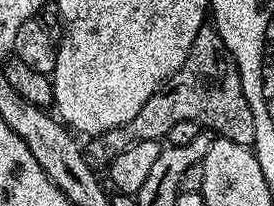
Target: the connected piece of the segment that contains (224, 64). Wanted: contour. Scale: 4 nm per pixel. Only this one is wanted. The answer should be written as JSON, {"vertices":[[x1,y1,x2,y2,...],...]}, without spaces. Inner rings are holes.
{"vertices":[[203,25,200,33,196,33,196,41,192,41,192,49,188,49,184,65,180,65,177,73,162,84,160,90,152,93,148,101,144,101,140,113,136,113,132,121,124,121,124,125,116,129,89,136,84,143,84,154,95,168,109,168,112,160,133,143,165,140,167,126,176,121,196,121,200,125,208,125,209,130,221,138,236,141,236,145,253,148,256,117,252,117,248,97,244,97,244,85,240,81,236,61,228,45,224,45,220,33,212,25]]}

